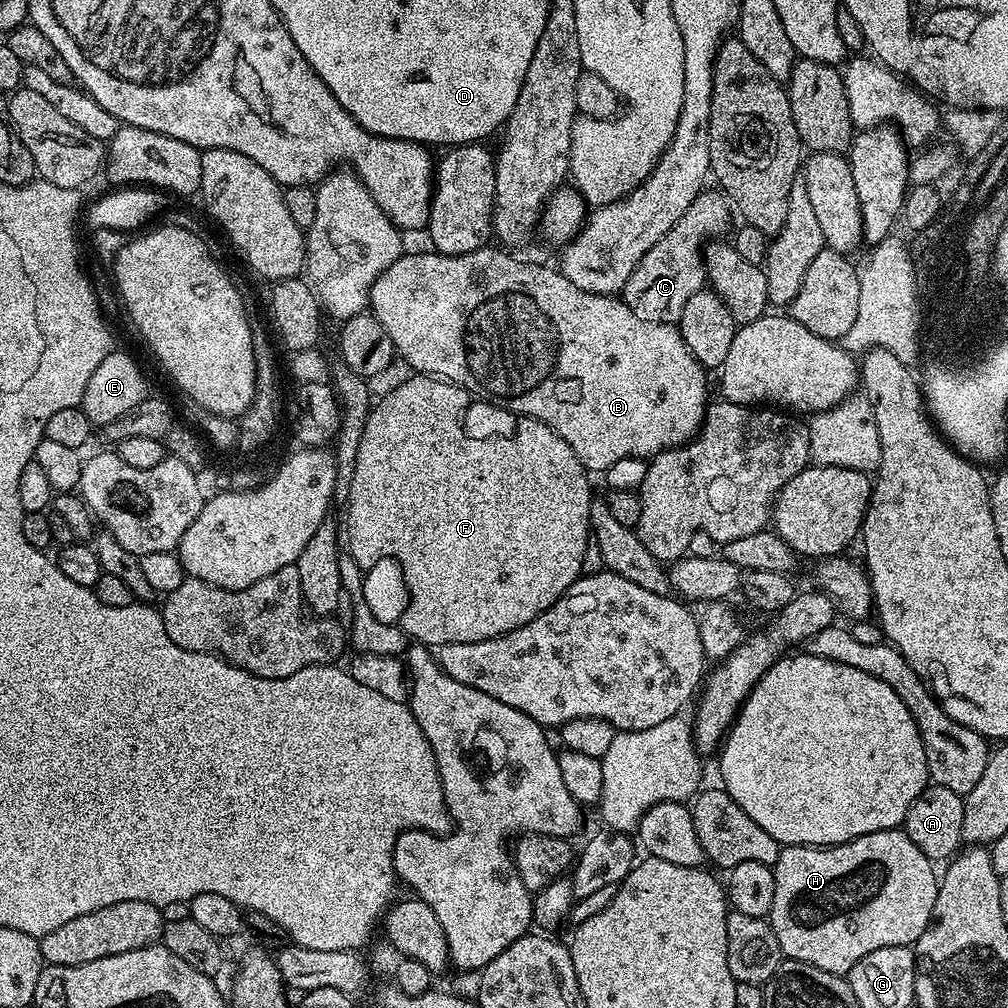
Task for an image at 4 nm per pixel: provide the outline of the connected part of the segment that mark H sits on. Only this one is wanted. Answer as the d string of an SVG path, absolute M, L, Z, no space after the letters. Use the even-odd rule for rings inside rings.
M887 828L870 834L862 834L850 842L842 842L841 844L829 844L827 846L789 844L781 847L778 854L778 862L772 865L774 906L770 917L770 923L774 934L778 938L778 946L781 953L787 959L797 960L810 966L818 966L818 970L846 974L859 960L866 958L866 954L871 954L873 950L882 950L882 946L902 946L907 948L915 945L916 940L927 930L928 924L932 920L934 902L938 898L938 890L940 889L938 872L935 872L932 868L935 868L933 861L928 860L926 854L922 854L922 850L918 850L918 846L914 846L914 842L910 842L908 835L900 828Z

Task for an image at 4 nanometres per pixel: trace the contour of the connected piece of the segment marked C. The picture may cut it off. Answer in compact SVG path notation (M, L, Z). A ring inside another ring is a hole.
M715 191L699 192L677 224L646 251L630 274L622 291L622 299L643 320L676 324L682 310L686 310L686 302L690 302L694 294L705 291L704 249L709 242L723 237L720 235L727 230L732 216L734 220L734 208L728 197L723 191Z

